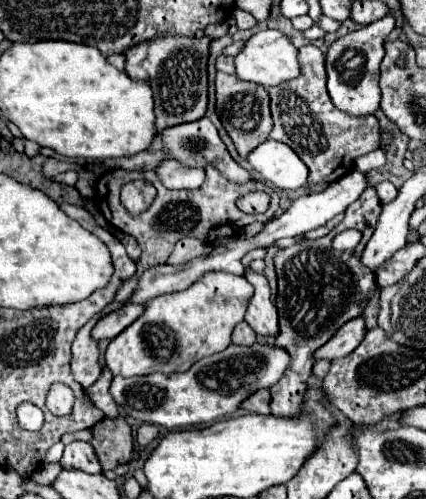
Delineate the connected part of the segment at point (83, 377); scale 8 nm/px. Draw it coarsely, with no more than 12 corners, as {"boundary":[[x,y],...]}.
{"boundary":[[96,315],[72,343],[74,379],[88,389],[100,377]]}

